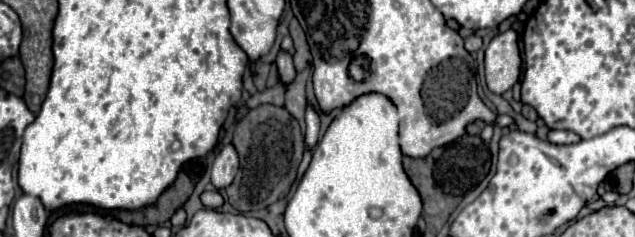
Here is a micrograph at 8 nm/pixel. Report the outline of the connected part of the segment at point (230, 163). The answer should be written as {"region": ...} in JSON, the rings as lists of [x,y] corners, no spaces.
{"region":[[[226,145],[218,157],[214,159],[214,167],[212,167],[212,185],[216,189],[224,189],[232,183],[234,175],[238,171],[238,155],[236,149],[232,145]]]}

